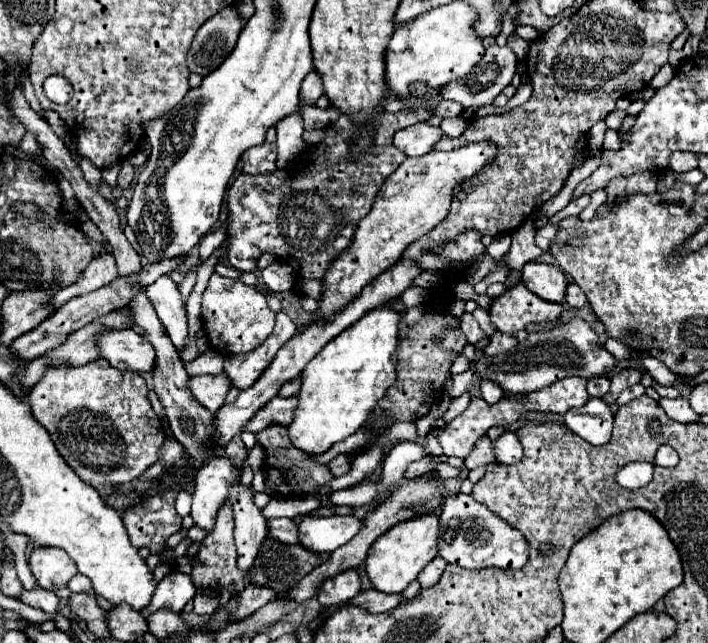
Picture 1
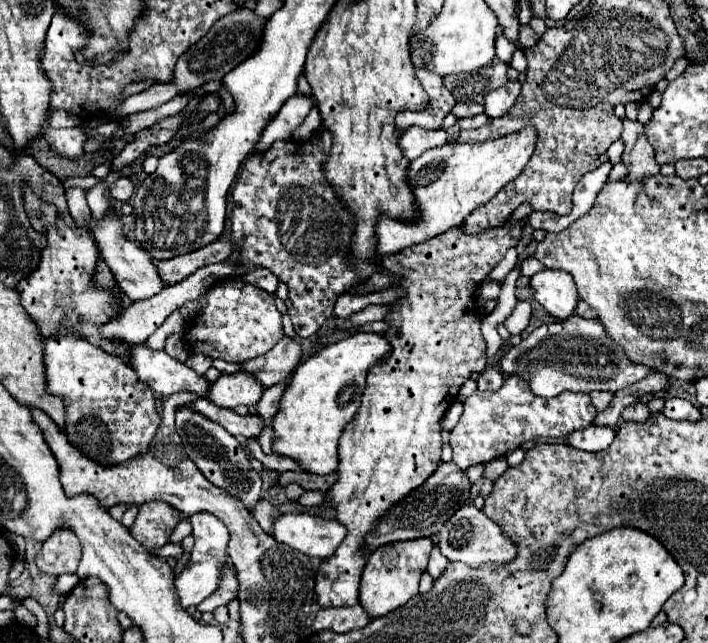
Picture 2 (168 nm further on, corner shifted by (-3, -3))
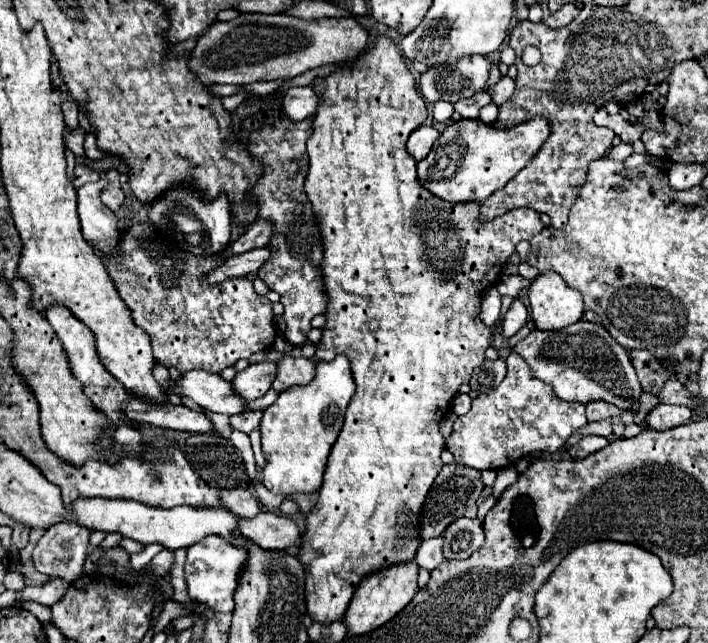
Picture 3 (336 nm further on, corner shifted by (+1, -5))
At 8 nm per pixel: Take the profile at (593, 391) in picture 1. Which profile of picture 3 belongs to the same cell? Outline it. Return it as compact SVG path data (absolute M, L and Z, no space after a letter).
M590 402L590 404L586 404L588 422L598 422L598 420L604 420L604 418L614 418L614 416L620 416L620 414L625 412L610 406L610 404L606 404L606 402Z

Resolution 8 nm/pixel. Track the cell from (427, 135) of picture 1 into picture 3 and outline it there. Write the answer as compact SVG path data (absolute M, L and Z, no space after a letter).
M430 124L420 126L418 130L414 130L414 132L410 134L410 138L408 138L408 142L406 142L408 154L410 154L414 160L422 160L422 158L430 152L430 148L432 148L432 144L434 144L434 140L436 140L438 136L440 136L440 132L438 132L434 126L430 126Z

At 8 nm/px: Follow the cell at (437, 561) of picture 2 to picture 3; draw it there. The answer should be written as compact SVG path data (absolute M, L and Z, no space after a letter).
M436 536L436 538L430 538L430 540L424 540L416 552L416 562L418 566L426 568L426 570L434 570L442 560L442 542L444 538L442 536Z

